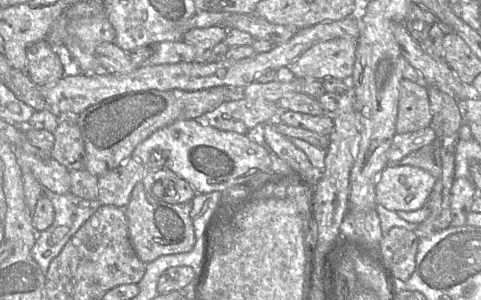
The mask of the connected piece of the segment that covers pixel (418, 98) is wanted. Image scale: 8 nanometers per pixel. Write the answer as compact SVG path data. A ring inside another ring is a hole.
M402 79L400 82L396 133L419 131L431 126L428 87Z

